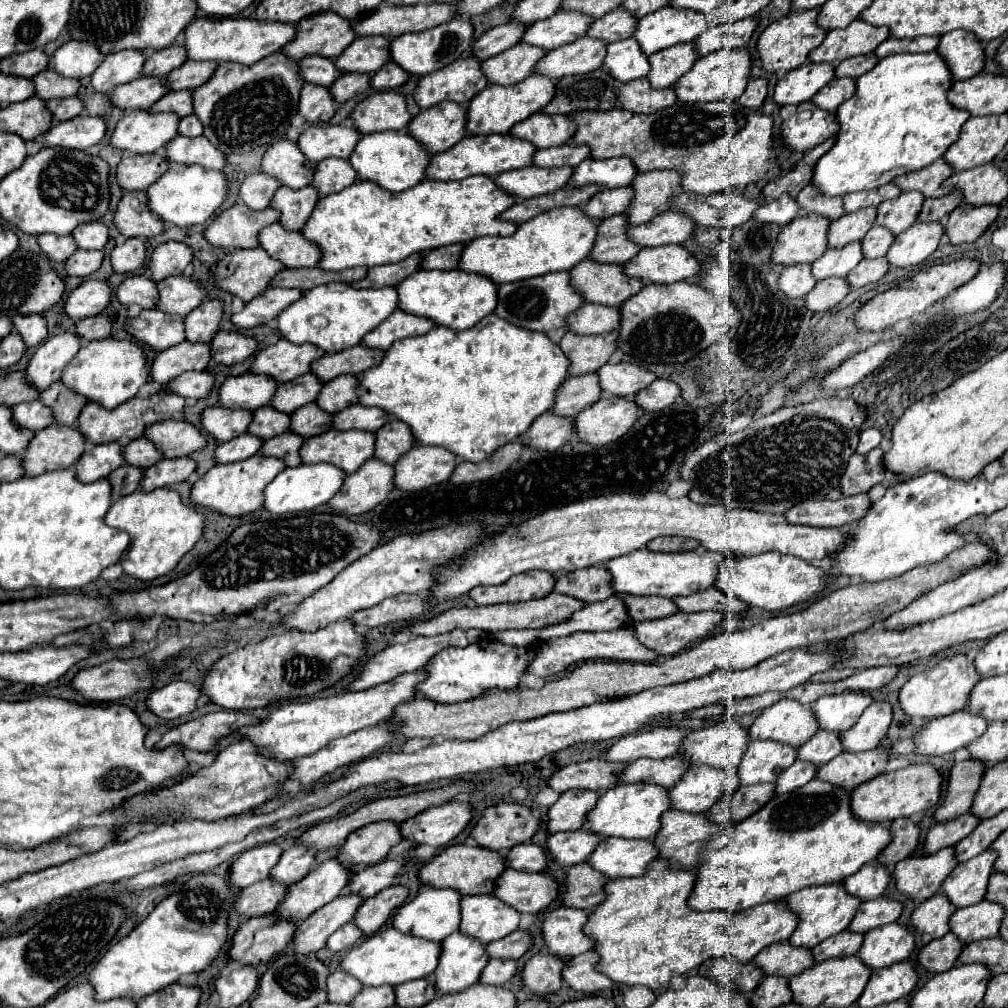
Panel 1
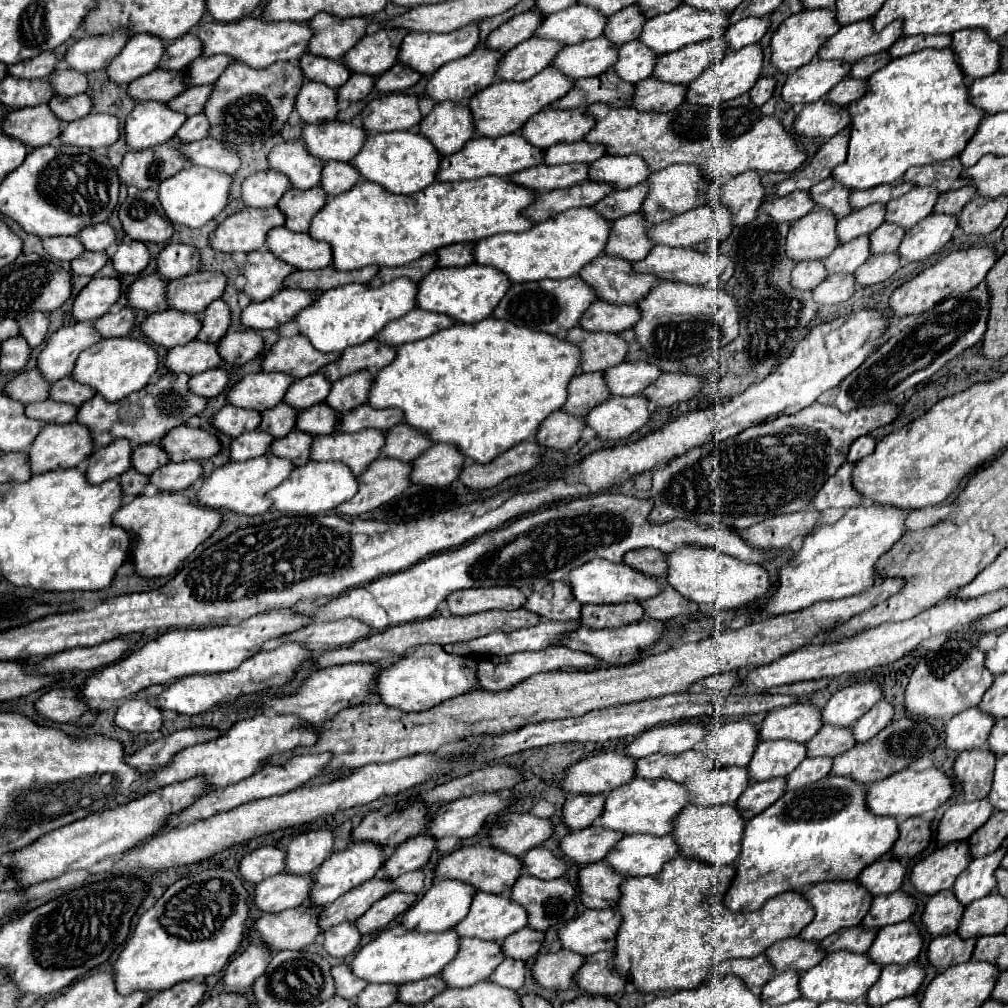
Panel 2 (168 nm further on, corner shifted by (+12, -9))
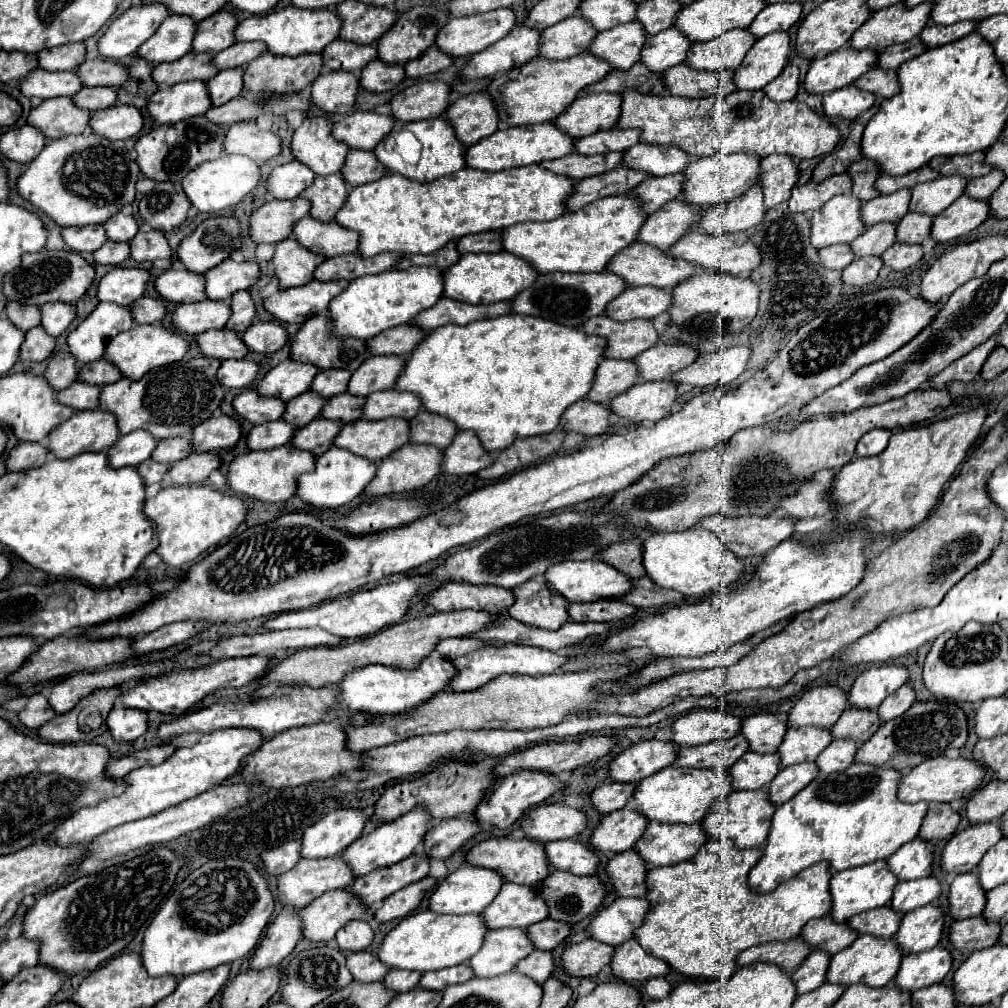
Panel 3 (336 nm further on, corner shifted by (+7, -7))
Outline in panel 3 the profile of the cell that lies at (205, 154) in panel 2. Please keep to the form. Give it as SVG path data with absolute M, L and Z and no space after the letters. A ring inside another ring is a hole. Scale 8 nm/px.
M253 122L233 124L223 140L223 152L243 154L259 164L279 154L279 148L279 138L273 132L259 130Z

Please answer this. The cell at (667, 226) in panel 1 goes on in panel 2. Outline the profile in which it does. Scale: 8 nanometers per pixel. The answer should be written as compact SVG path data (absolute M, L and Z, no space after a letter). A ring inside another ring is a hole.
M700 206L694 210L688 210L686 214L674 216L666 222L654 224L648 232L648 236L654 240L654 244L666 244L666 246L696 246L704 240L726 240L732 230L732 214L726 218L726 210L722 206Z

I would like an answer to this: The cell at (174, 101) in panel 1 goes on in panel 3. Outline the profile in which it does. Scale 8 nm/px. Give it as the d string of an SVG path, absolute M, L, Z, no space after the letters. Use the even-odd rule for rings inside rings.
M233 68L233 70L223 70L215 78L207 82L211 106L225 104L231 98L237 98L243 88L243 68Z

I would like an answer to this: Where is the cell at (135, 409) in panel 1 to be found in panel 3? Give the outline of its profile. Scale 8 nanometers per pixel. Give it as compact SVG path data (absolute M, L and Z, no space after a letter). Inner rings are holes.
M199 356L199 358L181 360L177 364L157 368L155 372L149 372L145 380L139 380L139 382L119 380L115 384L103 386L99 396L99 410L111 412L117 418L117 428L121 436L133 430L145 430L155 440L173 438L173 436L189 436L195 424L201 424L207 418L211 418L223 400L223 386L215 380L215 372L219 364L221 364L219 360ZM145 384L147 384L147 390L145 390ZM145 400L151 402L151 410L149 406L145 408L147 404Z

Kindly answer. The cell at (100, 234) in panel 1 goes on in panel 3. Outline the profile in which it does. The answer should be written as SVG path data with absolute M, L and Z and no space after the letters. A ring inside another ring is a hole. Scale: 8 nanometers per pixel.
M115 214L115 216L111 216L111 220L107 220L103 224L107 240L113 240L113 242L129 242L139 230L135 226L137 226L135 218L123 216L123 214Z

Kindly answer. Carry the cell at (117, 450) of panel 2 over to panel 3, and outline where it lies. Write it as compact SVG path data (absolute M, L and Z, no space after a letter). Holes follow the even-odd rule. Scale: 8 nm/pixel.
M131 432L127 436L119 436L119 440L107 450L109 466L139 466L143 460L151 456L155 444L155 438L147 436L147 432Z

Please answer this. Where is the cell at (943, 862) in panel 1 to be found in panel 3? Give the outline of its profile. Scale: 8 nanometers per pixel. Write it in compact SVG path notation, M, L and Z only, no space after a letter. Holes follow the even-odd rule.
M997 822L975 824L953 834L953 838L941 852L941 872L945 874L973 872L983 854L999 840L1001 832Z

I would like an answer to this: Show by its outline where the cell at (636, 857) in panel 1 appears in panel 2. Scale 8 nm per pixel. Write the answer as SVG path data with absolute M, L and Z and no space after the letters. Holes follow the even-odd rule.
M628 834L606 856L606 862L622 876L658 874L666 862L678 856L674 836Z

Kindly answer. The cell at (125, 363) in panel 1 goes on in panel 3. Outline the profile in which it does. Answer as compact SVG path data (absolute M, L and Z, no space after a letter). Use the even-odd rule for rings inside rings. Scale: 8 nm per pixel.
M137 324L133 326L131 330L115 336L107 348L105 348L105 354L103 354L103 360L107 360L109 364L113 364L123 378L127 380L141 380L149 370L155 370L155 368L161 368L161 366L167 366L171 362L177 362L185 356L189 348L189 342L181 336L181 334L175 334L171 330L165 330L163 326L153 326L153 324Z

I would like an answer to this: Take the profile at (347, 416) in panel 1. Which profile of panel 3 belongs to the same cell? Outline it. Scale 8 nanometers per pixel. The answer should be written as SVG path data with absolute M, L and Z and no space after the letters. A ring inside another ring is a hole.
M383 390L373 392L367 396L363 406L363 418L365 420L383 420L383 418L403 418L409 420L421 410L419 398L411 396L409 392L395 392Z

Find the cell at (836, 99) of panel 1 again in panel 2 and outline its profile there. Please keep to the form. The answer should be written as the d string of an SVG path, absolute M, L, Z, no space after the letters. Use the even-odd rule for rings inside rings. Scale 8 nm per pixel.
M844 78L840 84L836 84L830 94L828 94L828 100L834 102L834 104L850 104L858 98L862 98L868 90L868 82L866 80L856 80L856 78Z

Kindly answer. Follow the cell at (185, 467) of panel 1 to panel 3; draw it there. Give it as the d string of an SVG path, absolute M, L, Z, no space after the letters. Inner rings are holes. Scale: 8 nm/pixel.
M213 452L207 454L189 454L187 458L175 462L167 476L173 484L203 484L211 470L219 468L221 458Z

